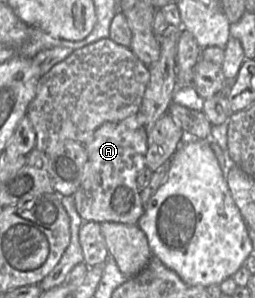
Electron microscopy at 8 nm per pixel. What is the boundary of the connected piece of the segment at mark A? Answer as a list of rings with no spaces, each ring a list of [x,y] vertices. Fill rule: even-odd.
[[[138,111],[121,121],[105,122],[84,146],[88,161],[82,182],[73,194],[78,214],[84,221],[137,224],[144,212],[137,177],[146,168],[145,116]]]

